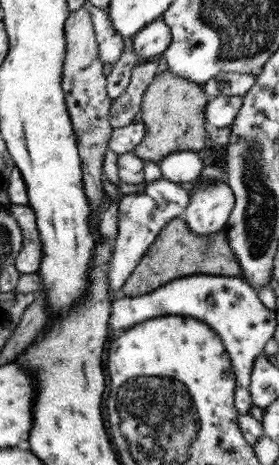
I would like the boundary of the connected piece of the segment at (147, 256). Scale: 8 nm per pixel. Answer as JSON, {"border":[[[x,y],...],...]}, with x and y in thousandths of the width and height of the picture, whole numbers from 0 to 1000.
{"border":[[[642,465],[609,473],[559,508],[434,624],[452,639],[505,637],[599,611],[609,602],[685,591],[871,594],[799,495],[767,505],[713,505],[681,495],[667,475]]]}

